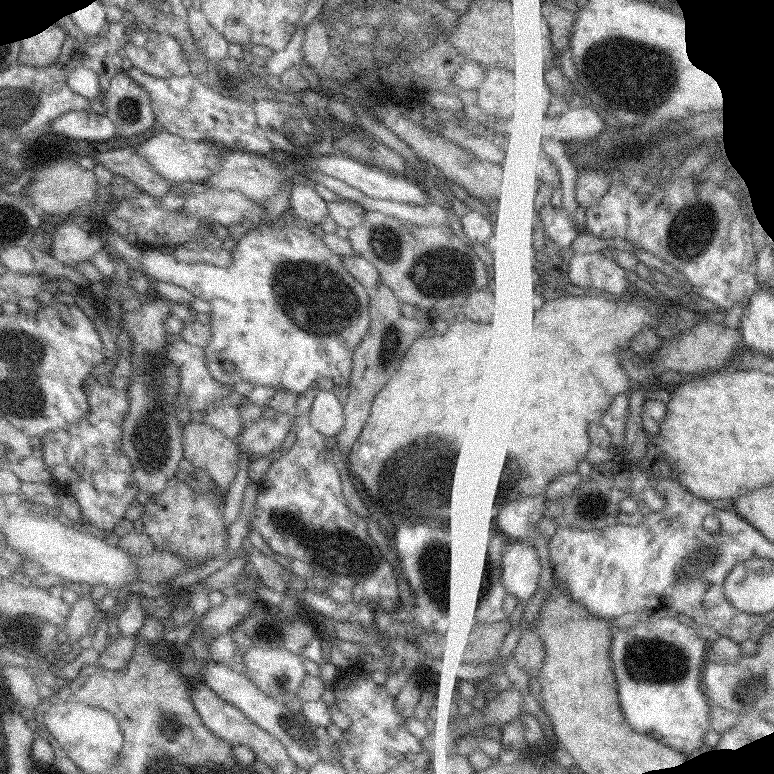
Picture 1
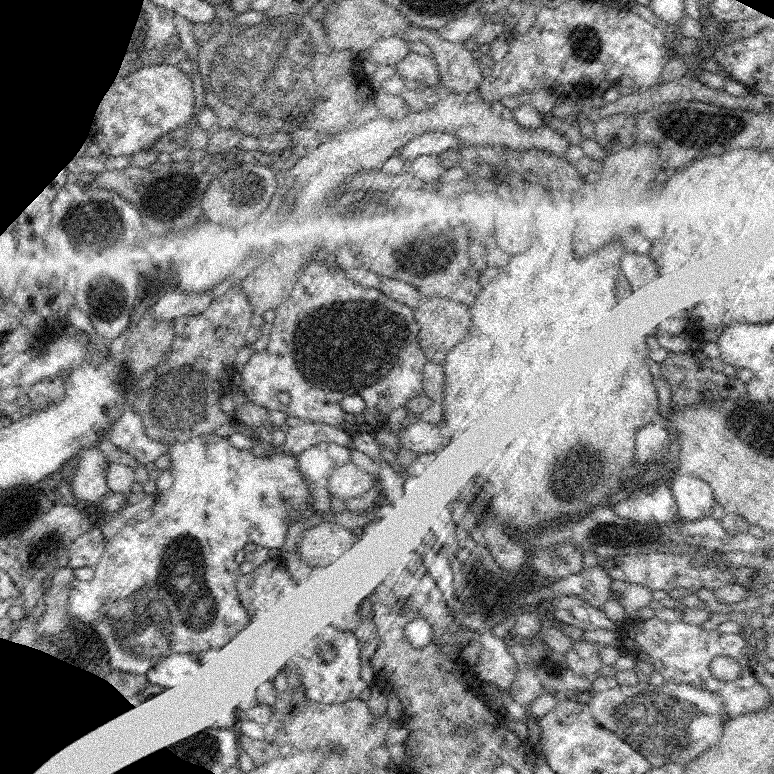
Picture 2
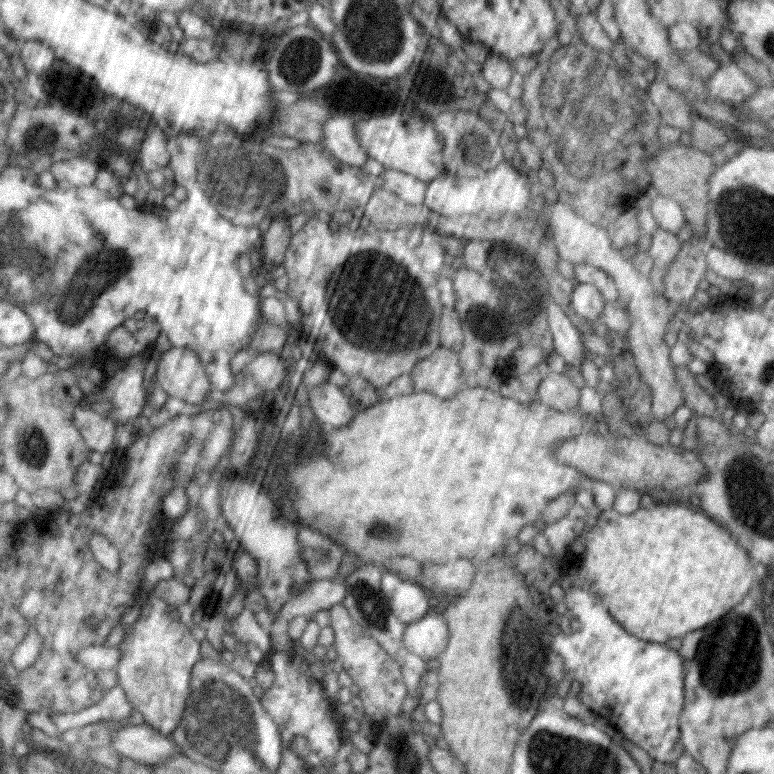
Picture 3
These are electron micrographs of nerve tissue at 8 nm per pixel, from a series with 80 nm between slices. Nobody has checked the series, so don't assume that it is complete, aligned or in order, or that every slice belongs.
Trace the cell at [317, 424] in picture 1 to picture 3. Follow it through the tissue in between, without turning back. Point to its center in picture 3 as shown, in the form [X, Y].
[333, 406]

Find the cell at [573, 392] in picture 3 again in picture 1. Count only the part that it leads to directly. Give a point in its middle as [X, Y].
[484, 306]

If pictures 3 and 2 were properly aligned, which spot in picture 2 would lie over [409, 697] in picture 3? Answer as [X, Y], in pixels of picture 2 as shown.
[736, 547]

